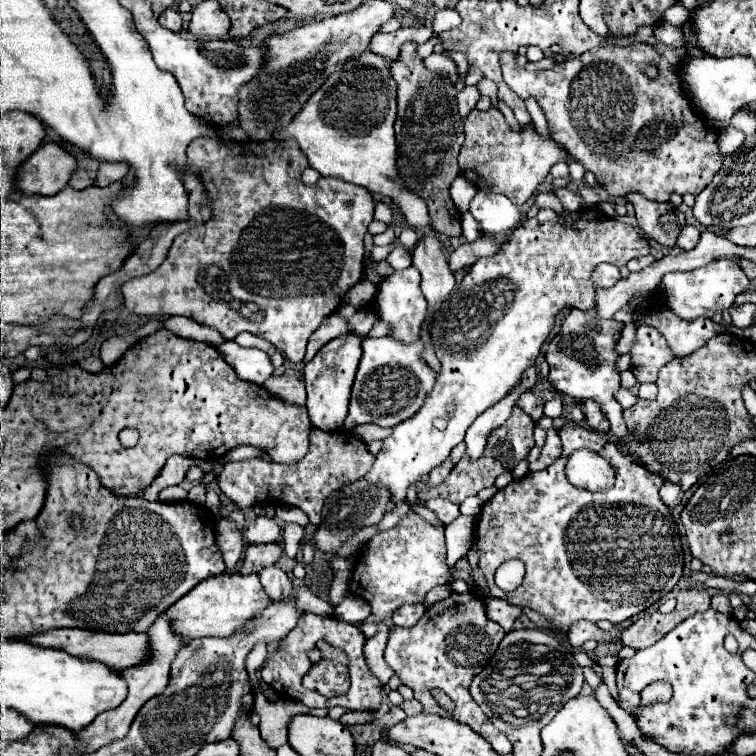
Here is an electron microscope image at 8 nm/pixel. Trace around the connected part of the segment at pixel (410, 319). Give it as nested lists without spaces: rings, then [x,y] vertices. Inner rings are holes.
[[[410,266],[406,270],[394,272],[392,276],[384,278],[378,290],[378,316],[380,320],[384,320],[386,324],[390,324],[390,336],[394,336],[394,340],[402,342],[402,344],[410,344],[416,342],[420,338],[420,328],[426,320],[426,300],[420,292],[420,272]]]

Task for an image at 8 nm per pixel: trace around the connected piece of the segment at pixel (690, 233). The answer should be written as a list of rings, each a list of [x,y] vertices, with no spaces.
[[[686,224],[686,226],[682,228],[682,232],[680,232],[676,244],[678,244],[682,250],[692,250],[692,248],[698,244],[700,234],[702,234],[702,232],[700,232],[698,226],[694,226],[694,224]]]

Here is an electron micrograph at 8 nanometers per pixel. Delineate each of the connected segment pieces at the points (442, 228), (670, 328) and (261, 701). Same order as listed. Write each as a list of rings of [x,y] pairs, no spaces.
[[[404,44],[402,46],[402,54],[398,60],[394,60],[390,64],[390,74],[396,80],[398,86],[398,118],[394,124],[396,130],[396,146],[398,146],[398,172],[402,172],[402,180],[404,186],[418,194],[426,204],[428,204],[428,214],[430,214],[430,226],[432,230],[436,230],[438,234],[444,234],[448,238],[458,238],[462,234],[460,228],[460,212],[456,210],[456,206],[450,200],[450,184],[454,182],[454,178],[458,176],[458,152],[460,146],[464,144],[464,130],[462,130],[462,120],[456,112],[454,106],[454,96],[456,96],[456,88],[454,84],[444,84],[442,80],[438,80],[436,72],[430,72],[424,68],[422,58],[416,56],[416,44]]]
[[[668,308],[654,310],[650,314],[636,314],[634,324],[656,326],[660,334],[666,338],[674,358],[684,358],[692,354],[696,348],[704,346],[712,336],[724,332],[724,326],[712,322],[710,318],[696,318],[696,320],[682,320],[672,314]]]
[[[262,692],[256,694],[254,710],[260,716],[260,734],[264,736],[270,748],[278,748],[288,742],[288,724],[296,714],[308,714],[310,710],[298,700],[280,698],[276,702],[268,702]]]

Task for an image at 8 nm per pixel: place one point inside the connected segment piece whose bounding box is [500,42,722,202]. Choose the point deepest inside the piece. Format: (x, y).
(635, 134)

